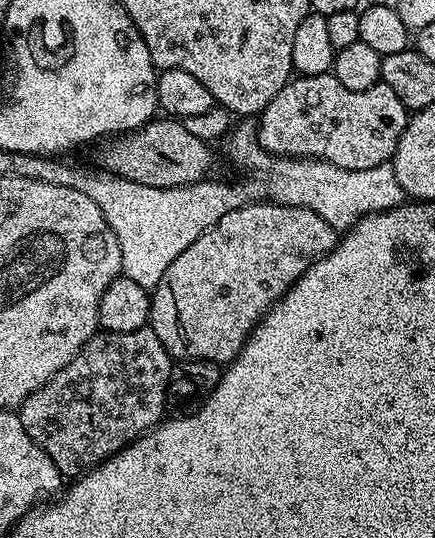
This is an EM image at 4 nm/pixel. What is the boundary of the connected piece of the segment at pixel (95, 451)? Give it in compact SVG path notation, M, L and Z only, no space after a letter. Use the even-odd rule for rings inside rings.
M150 326L143 329L135 329L135 333L101 331L89 338L83 345L83 349L79 349L77 356L63 369L59 369L59 373L55 373L55 377L51 377L51 381L44 383L39 390L31 393L22 401L19 408L21 424L25 432L31 437L31 441L35 441L35 445L39 445L39 449L43 449L43 453L47 453L47 457L51 457L51 461L55 462L56 468L60 470L63 477L80 476L90 468L96 467L102 459L121 451L127 444L132 443L134 439L137 439L147 431L152 431L158 423L162 422L163 416L166 414L164 411L169 393L169 374L172 373L174 366L174 360L167 353L163 341L159 341L159 337L155 337L155 333Z

